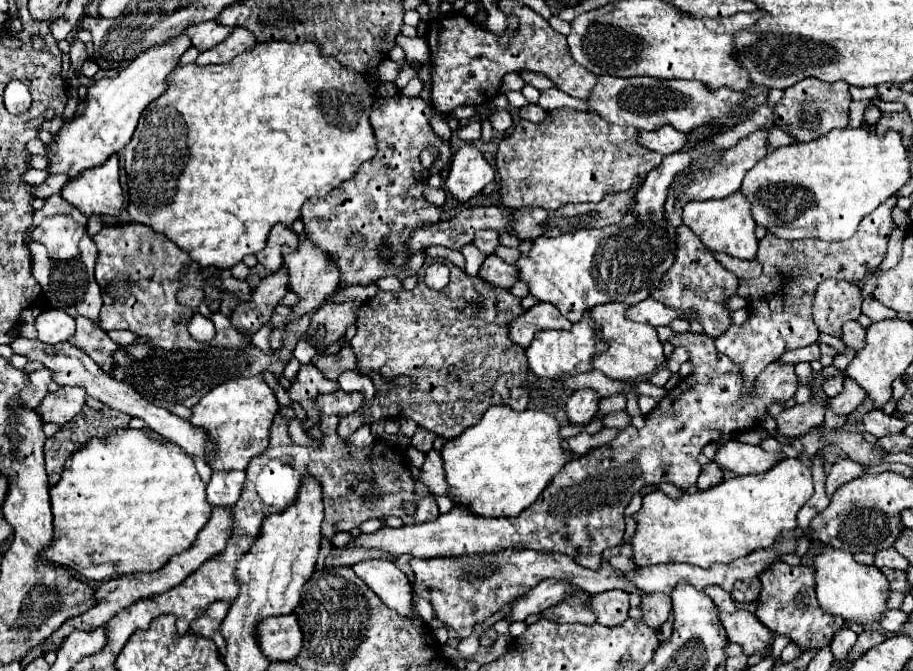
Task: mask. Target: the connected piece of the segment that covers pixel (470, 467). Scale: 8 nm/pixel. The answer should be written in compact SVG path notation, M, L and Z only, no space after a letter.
M492 406L476 426L448 440L440 456L452 494L456 494L470 512L494 518L518 516L536 502L552 478L570 462L566 456L578 458L572 450L562 448L562 442L560 422L554 416L534 410L516 412L510 406Z

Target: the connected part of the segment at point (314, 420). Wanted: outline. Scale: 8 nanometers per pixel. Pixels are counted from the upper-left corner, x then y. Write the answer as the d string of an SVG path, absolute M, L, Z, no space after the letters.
M312 362L300 364L300 370L296 374L296 382L290 384L286 390L290 400L300 404L306 410L308 424L306 426L316 426L318 424L318 414L314 410L314 400L320 394L332 394L340 390L336 380L328 380Z

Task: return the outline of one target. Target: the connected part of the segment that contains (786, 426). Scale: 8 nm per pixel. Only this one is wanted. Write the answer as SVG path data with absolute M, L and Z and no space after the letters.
M814 398L804 404L796 404L794 408L784 410L776 418L778 430L788 436L802 436L804 432L810 432L812 428L824 422L824 412L826 412L826 404Z

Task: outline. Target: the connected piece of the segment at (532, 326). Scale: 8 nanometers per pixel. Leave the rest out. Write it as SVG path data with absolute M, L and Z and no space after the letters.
M540 302L510 324L510 340L520 344L522 348L528 348L536 332L568 328L572 328L572 322L568 322L552 304Z

